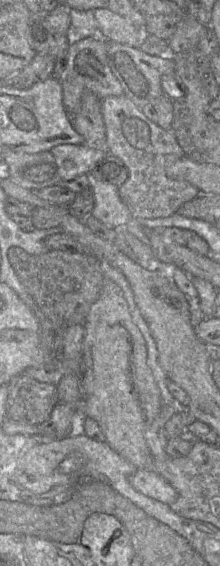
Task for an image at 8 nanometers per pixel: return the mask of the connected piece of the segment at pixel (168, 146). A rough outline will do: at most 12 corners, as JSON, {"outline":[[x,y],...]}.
{"outline":[[126,96],[102,99],[108,153],[129,172],[134,219],[170,217],[201,194],[166,174],[186,157]]}

